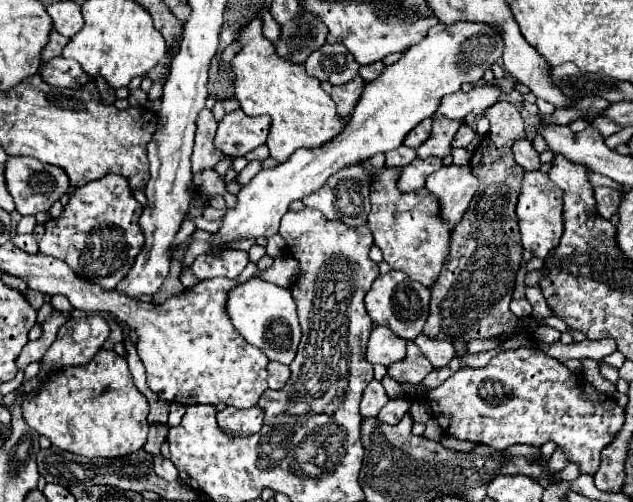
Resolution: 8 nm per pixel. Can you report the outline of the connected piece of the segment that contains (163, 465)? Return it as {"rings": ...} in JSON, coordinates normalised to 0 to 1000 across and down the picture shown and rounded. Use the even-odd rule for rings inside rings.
{"rings":[[[256,906],[243,910],[243,938],[250,950],[262,958],[278,958],[281,954],[281,934],[275,934],[275,922]]]}

